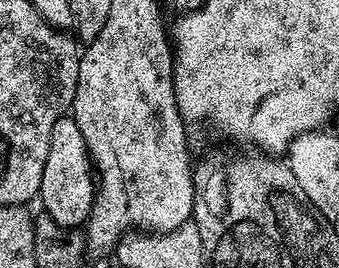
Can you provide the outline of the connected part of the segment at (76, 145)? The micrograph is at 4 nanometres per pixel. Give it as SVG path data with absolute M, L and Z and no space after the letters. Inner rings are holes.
M74 118L59 119L57 125L53 125L49 141L49 157L45 161L39 186L38 198L43 199L42 210L62 227L78 228L86 224L90 216L91 209L95 205L96 190L91 153L87 149L87 142L81 129L76 125Z

